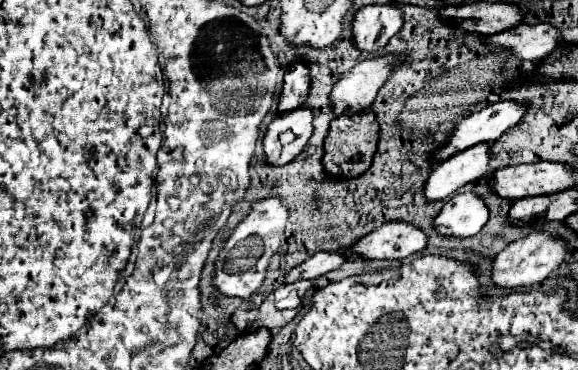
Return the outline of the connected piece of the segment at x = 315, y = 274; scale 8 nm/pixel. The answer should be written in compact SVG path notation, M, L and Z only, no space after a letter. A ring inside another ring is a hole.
M316 253L312 257L308 257L304 263L296 265L290 273L284 275L284 283L294 283L294 281L300 281L300 279L306 279L306 281L312 281L312 279L318 279L320 275L332 271L332 269L338 269L342 263L346 263L346 257L344 255L338 255L338 253Z

